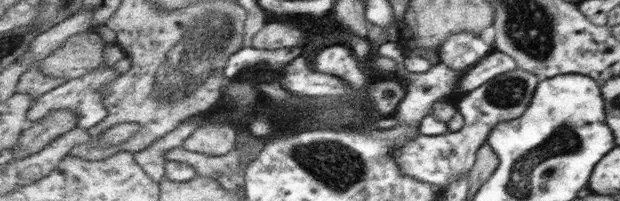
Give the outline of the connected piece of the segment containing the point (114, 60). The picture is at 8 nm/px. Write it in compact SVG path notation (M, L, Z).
M107 44L104 48L104 55L105 63L107 63L105 66L97 68L95 72L91 72L91 74L87 74L87 76L62 81L59 88L44 94L33 104L28 112L28 126L33 126L33 124L45 119L47 115L50 115L51 111L63 109L71 109L80 116L77 126L79 128L89 130L92 126L99 124L99 122L108 115L106 107L106 98L108 97L107 88L118 77L117 72L121 72L120 63L126 58L126 53L123 51L123 48L117 44Z

